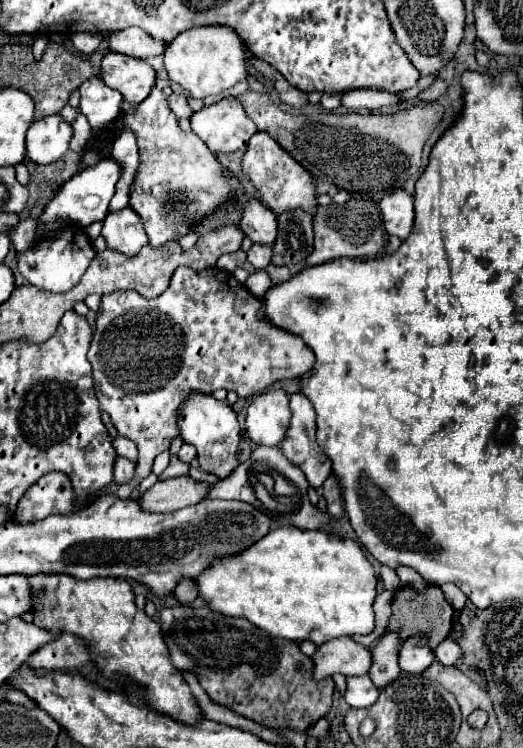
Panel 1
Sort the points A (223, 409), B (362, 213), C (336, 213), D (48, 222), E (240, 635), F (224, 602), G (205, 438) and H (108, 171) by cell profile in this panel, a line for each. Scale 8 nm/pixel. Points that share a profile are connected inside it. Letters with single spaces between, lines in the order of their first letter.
A G
B C
D H
E
F

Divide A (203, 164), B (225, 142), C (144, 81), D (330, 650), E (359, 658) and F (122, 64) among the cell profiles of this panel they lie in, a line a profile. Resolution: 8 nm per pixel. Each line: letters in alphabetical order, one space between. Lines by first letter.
A
B
C F
D E

